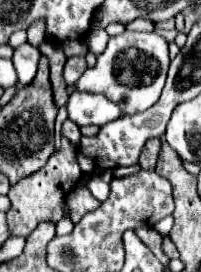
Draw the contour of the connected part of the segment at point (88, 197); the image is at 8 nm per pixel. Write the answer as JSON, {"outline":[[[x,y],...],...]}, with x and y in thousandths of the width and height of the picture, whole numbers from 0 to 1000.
{"outline":[[[378,684],[363,699],[328,721],[328,743],[343,765],[343,801],[383,824],[413,787],[433,779],[463,779],[493,765],[493,735],[463,728],[463,713],[443,702],[428,684]]]}

